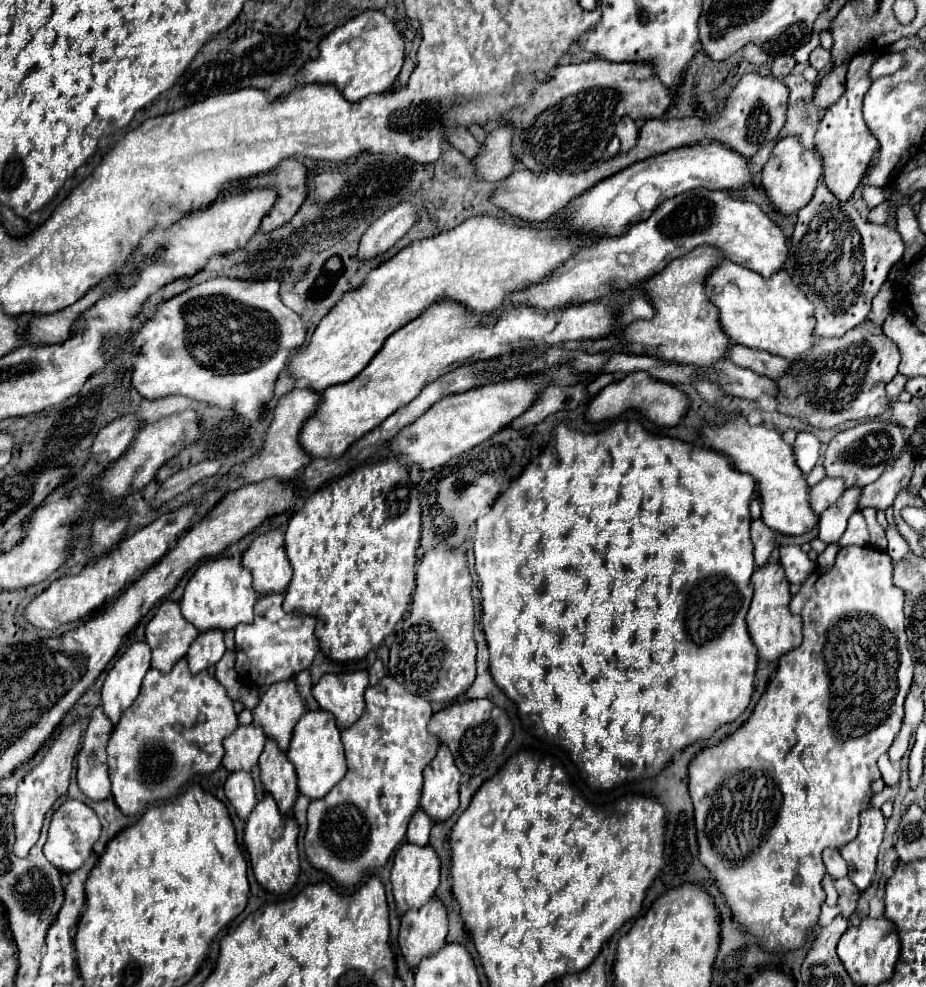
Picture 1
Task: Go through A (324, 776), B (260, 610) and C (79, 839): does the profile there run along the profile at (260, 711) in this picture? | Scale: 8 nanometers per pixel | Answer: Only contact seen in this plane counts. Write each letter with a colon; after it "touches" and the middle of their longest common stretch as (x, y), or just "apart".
A: touches (293, 728)
B: touches (282, 679)
C: apart

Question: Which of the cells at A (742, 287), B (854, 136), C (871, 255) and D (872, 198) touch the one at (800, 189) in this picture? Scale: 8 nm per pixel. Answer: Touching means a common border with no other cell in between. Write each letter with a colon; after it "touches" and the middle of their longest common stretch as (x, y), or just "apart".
A: apart
B: touches (821, 159)
C: touches (811, 194)
D: apart

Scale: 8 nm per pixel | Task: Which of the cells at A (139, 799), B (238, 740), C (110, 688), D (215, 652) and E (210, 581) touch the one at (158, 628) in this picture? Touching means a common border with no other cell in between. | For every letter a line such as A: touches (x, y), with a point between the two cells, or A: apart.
A: touches (166, 670)
B: apart
C: touches (150, 651)
D: touches (190, 643)
E: touches (186, 619)

